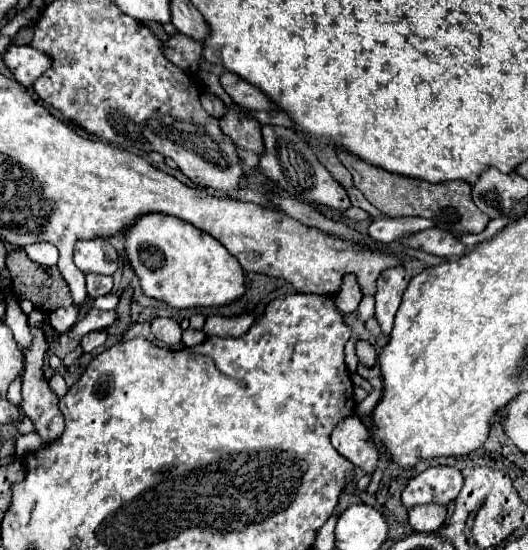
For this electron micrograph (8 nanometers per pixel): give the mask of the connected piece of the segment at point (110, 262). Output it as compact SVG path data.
M93 238L75 244L75 264L81 272L113 274L117 270L119 258L115 248L107 240Z

